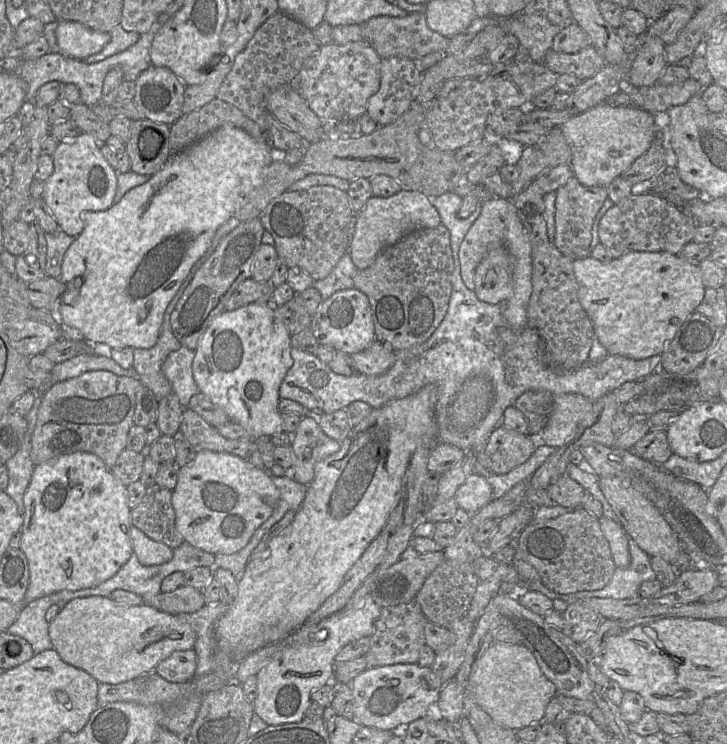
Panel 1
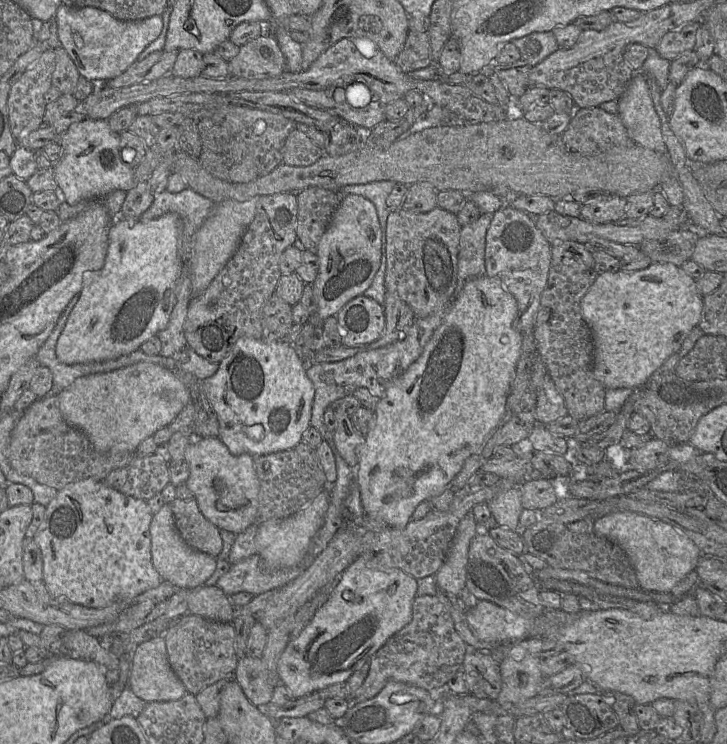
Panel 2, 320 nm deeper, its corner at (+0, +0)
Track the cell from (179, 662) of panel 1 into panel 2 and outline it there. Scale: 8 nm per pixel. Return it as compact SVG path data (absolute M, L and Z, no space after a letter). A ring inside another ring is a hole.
M187 613L176 622L170 622L163 638L169 664L187 693L196 695L221 679L234 679L238 657L235 651L235 628L232 623L209 620Z

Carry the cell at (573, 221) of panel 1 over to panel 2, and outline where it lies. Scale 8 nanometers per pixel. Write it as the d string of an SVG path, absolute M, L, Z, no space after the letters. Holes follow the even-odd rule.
M593 193L581 205L581 218L593 224L615 222L626 217L626 198L612 193Z

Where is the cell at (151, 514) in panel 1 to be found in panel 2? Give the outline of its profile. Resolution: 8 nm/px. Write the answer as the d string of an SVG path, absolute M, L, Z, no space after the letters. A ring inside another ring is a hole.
M174 499L171 503L175 526L191 548L217 557L223 547L220 529L200 511L195 500Z

